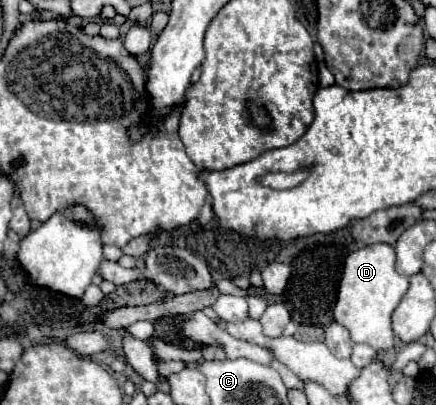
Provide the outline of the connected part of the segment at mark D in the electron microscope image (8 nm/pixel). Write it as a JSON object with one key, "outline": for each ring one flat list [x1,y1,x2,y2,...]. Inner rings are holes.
{"outline":[[381,242,375,246,357,248,345,258,333,316,341,326,349,330,353,342,363,342,377,350,389,350,395,342,395,334,391,330,391,314,407,292,407,286,409,278,395,270,395,250,391,244]]}

